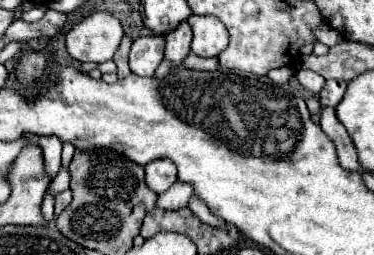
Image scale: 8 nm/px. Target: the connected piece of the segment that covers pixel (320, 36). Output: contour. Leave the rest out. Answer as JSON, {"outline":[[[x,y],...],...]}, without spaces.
{"outline":[[[323,22],[323,24],[319,24],[319,28],[315,28],[315,38],[319,42],[323,42],[325,46],[333,46],[341,40],[341,34],[337,30],[333,30],[329,24]]]}

